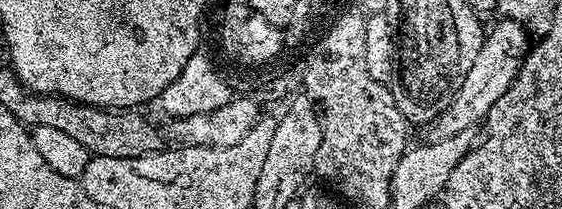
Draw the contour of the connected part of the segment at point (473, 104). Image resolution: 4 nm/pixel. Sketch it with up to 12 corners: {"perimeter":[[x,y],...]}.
{"perimeter":[[502,18],[428,142],[476,128],[521,74],[524,26]]}

